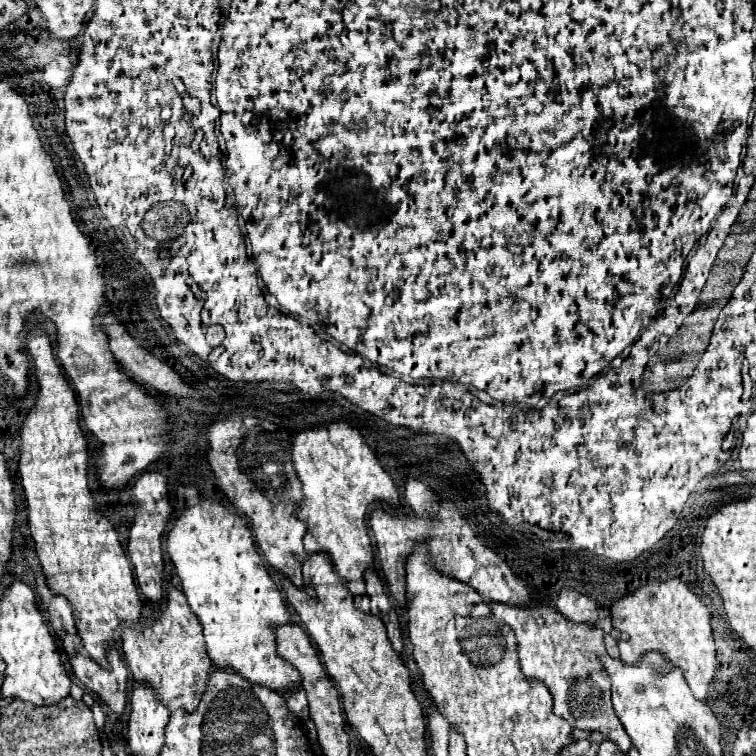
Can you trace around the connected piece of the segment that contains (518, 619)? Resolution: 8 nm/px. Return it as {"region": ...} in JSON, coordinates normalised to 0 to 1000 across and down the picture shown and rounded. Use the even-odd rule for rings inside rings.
{"region":[[[725,794],[709,796],[706,804],[677,804],[669,799],[648,799],[648,804],[653,815],[667,820],[683,839],[693,894],[717,902],[728,913],[733,944],[762,966],[794,968],[799,979],[812,981],[823,997],[831,997],[836,981],[812,944],[807,929],[807,897],[794,878],[794,868],[802,862],[796,839],[783,836],[783,831],[772,831],[770,825],[751,825]]]}

